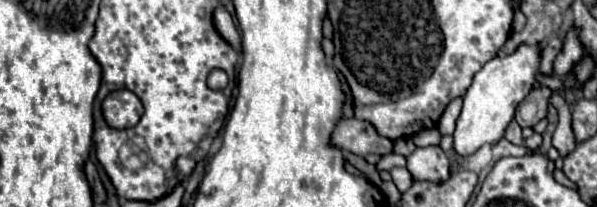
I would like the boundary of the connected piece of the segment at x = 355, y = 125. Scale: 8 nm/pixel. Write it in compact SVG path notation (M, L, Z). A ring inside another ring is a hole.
M339 76L342 91L346 96L342 119L338 122L338 126L332 132L332 142L334 146L354 152L358 156L366 156L366 154L390 154L392 152L392 140L384 138L376 132L376 128L366 122L366 120L358 120L354 117L354 103L350 88L346 79ZM348 122L348 124L346 124Z

